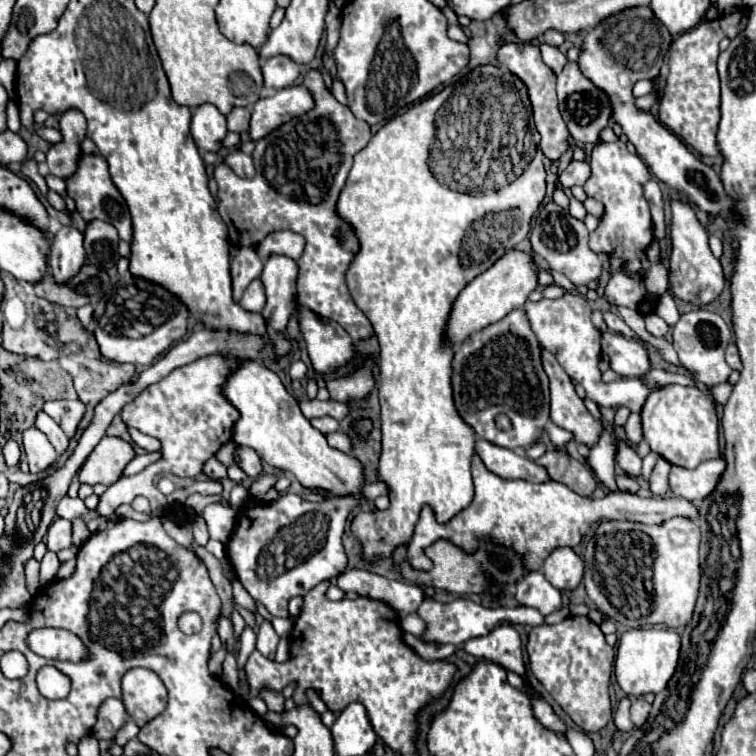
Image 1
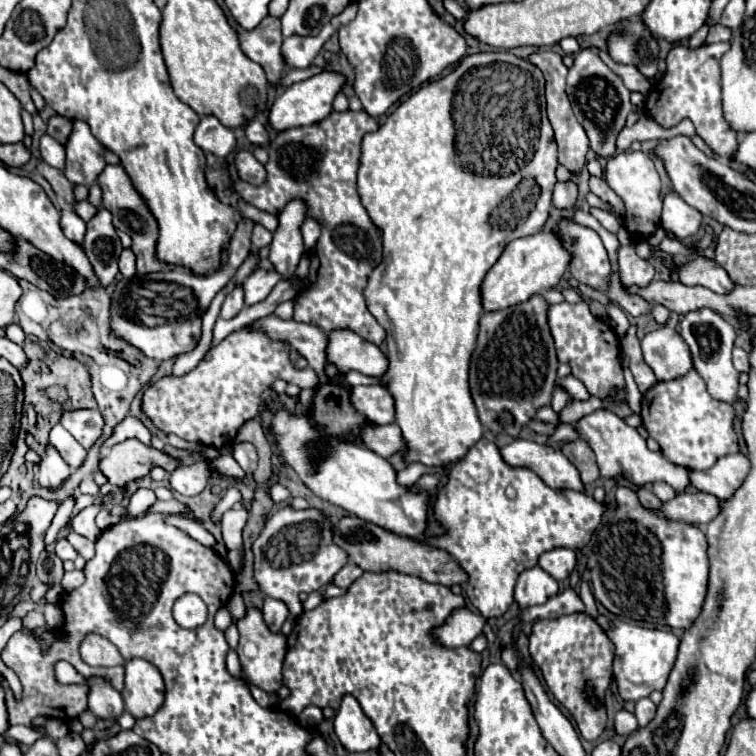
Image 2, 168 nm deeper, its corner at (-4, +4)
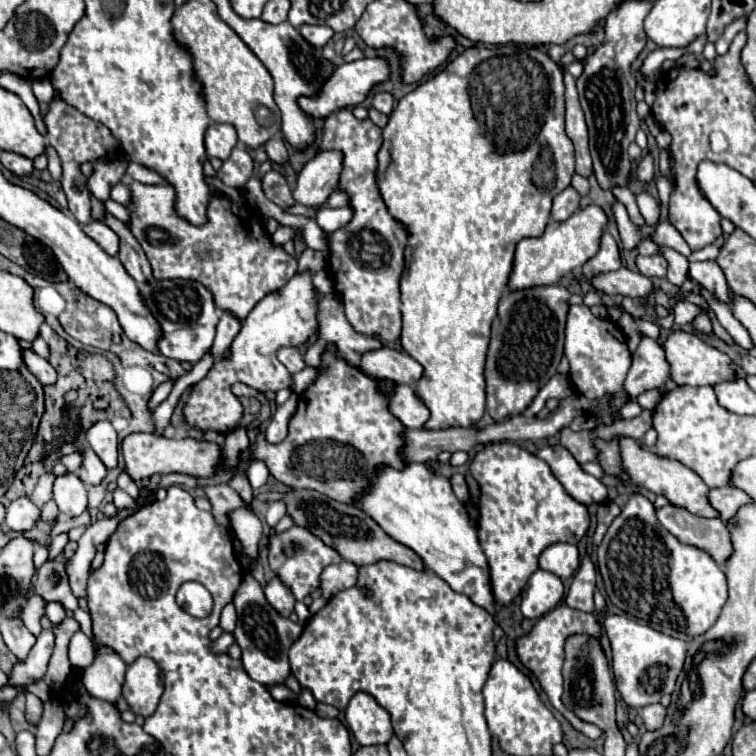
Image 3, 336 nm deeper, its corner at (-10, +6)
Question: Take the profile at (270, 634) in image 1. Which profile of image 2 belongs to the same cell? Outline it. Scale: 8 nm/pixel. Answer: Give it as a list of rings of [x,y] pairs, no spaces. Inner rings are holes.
[[[267,597],[265,603],[263,603],[261,613],[263,613],[263,619],[265,619],[267,627],[269,627],[273,633],[279,633],[279,631],[281,631],[281,625],[283,625],[285,619],[287,619],[287,607],[285,607],[285,603]]]

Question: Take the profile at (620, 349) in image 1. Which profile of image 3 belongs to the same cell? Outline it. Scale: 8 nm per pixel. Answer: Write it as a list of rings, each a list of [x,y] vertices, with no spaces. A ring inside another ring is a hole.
[[[671,331],[671,335],[663,343],[663,349],[665,349],[667,361],[671,365],[671,379],[677,385],[693,385],[693,387],[711,385],[713,387],[713,385],[723,383],[723,381],[735,381],[735,379],[745,379],[747,377],[743,373],[743,369],[739,369],[739,365],[731,357],[727,357],[725,353],[707,345],[695,333]]]

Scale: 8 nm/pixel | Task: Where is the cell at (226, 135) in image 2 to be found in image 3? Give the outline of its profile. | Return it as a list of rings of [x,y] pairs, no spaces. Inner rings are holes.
[[[211,123],[205,133],[205,149],[209,157],[227,159],[231,149],[237,145],[237,131],[233,125],[227,123]]]

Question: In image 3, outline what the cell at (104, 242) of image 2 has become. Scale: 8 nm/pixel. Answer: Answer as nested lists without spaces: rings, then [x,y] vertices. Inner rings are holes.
[[[91,221],[83,229],[95,243],[99,243],[109,255],[117,255],[119,251],[119,237],[103,223],[103,221]]]

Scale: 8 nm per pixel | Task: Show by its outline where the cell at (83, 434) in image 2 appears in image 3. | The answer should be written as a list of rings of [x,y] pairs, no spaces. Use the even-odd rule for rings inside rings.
[[[99,421],[95,423],[87,433],[87,443],[91,449],[97,453],[97,457],[103,461],[107,469],[117,467],[117,457],[119,457],[119,445],[117,445],[117,431],[109,421]]]

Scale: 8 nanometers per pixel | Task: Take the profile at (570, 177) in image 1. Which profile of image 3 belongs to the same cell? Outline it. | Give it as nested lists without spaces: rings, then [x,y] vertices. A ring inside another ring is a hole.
[[[573,187],[563,189],[559,195],[555,195],[553,199],[553,209],[551,209],[551,219],[553,221],[565,221],[567,217],[571,217],[577,209],[579,209],[579,193]]]

